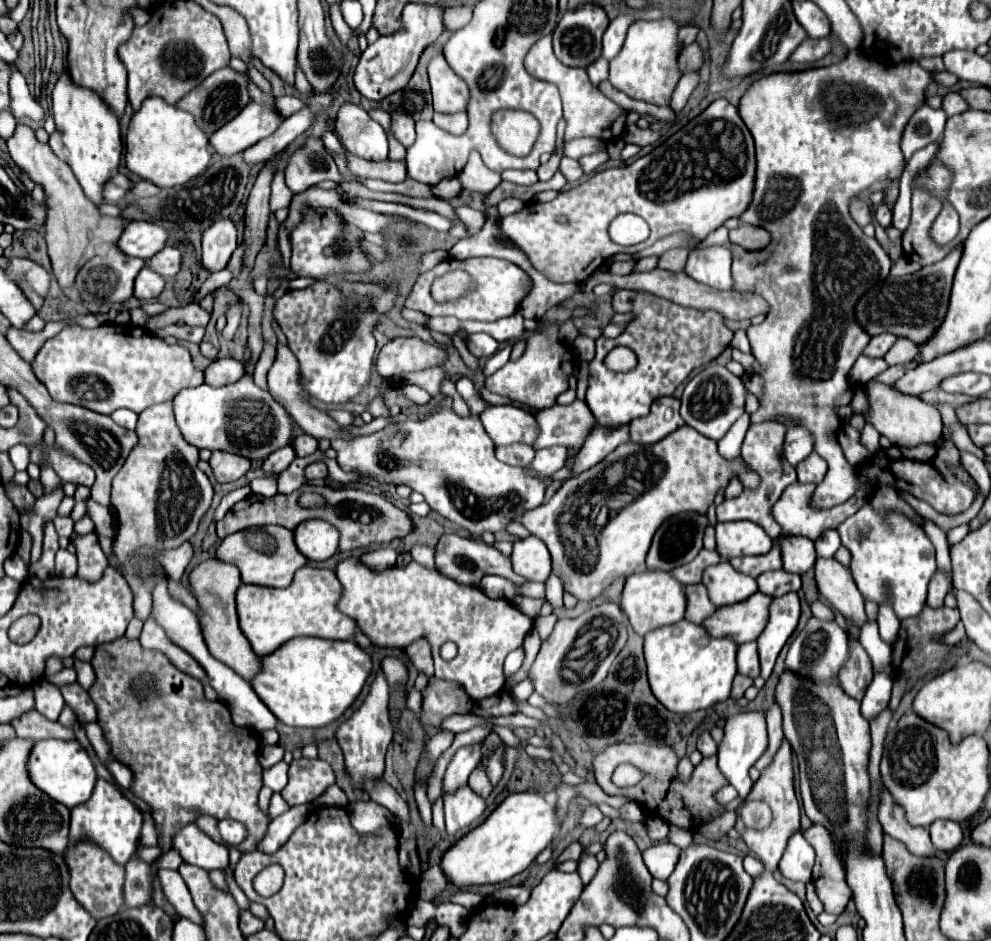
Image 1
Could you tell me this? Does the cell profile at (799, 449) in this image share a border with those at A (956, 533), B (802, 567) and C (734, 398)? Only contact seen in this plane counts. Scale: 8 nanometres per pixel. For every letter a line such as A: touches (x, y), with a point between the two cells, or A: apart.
A: apart
B: apart
C: apart

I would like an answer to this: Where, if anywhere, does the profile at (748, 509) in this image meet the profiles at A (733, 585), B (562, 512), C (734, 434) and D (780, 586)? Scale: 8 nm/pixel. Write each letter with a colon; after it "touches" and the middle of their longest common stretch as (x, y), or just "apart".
A: apart
B: touches (751, 471)
C: touches (743, 440)
D: apart

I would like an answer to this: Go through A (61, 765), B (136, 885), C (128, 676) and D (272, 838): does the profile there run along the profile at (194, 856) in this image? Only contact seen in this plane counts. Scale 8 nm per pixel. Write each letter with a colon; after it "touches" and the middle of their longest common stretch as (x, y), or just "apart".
A: apart
B: apart
C: touches (179, 830)
D: apart

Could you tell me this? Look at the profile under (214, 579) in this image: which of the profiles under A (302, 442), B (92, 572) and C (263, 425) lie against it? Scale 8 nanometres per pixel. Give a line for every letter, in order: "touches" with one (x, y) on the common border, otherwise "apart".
A: apart
B: apart
C: apart

